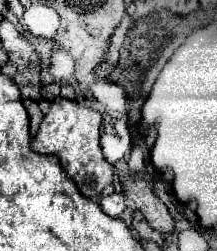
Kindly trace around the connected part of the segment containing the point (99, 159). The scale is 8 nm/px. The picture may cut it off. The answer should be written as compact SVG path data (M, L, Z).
M56 97L50 105L50 111L44 115L38 135L32 141L32 149L36 153L56 155L68 177L72 177L78 185L80 193L90 199L96 199L98 193L108 187L114 177L114 167L104 159L100 149L100 127L102 115L98 111L82 107L76 101L64 97Z

